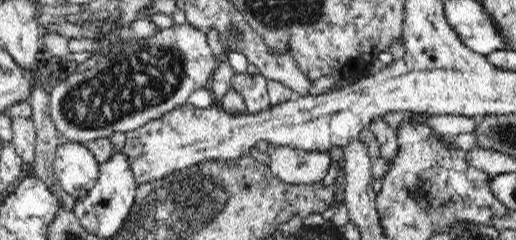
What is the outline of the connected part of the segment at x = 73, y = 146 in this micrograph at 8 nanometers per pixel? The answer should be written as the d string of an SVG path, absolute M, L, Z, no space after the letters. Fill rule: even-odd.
M69 141L61 142L53 162L59 185L75 198L81 198L95 186L100 165L84 143Z

